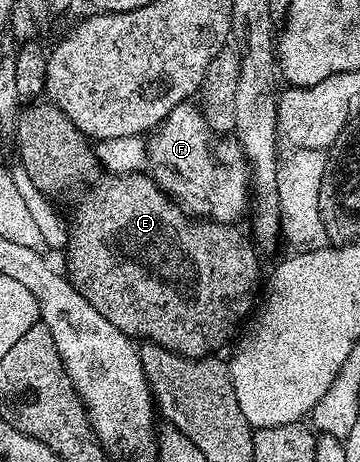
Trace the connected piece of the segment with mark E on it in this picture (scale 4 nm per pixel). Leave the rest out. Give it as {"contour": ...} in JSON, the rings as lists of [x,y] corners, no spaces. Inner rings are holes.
{"contour":[[[27,103],[18,113],[17,132],[18,156],[22,159],[20,167],[26,172],[28,178],[36,184],[39,190],[49,198],[57,198],[56,196],[60,195],[61,192],[68,191],[69,188],[74,188],[75,194],[78,195],[74,200],[74,213],[71,214],[70,218],[68,216],[68,239],[64,247],[67,268],[65,268],[65,271],[68,273],[68,279],[74,285],[74,289],[80,294],[84,294],[84,298],[88,298],[88,302],[92,306],[96,306],[96,310],[100,310],[100,314],[104,314],[104,318],[108,318],[108,322],[112,322],[112,326],[116,326],[116,330],[120,330],[125,336],[131,337],[135,341],[164,346],[164,350],[172,350],[176,354],[187,356],[193,360],[199,360],[201,356],[215,355],[219,351],[217,348],[224,347],[226,339],[230,335],[232,335],[231,337],[235,335],[234,327],[242,319],[245,321],[251,315],[252,309],[256,304],[256,297],[260,292],[257,256],[259,253],[251,243],[248,243],[248,240],[246,244],[245,238],[237,232],[237,227],[229,224],[218,224],[214,220],[191,218],[171,197],[167,196],[154,183],[149,175],[142,172],[115,174],[103,170],[100,167],[98,157],[94,154],[91,141],[83,136],[82,131],[52,103]]]}

